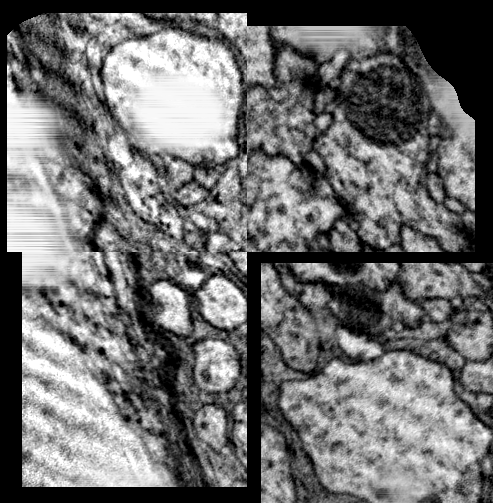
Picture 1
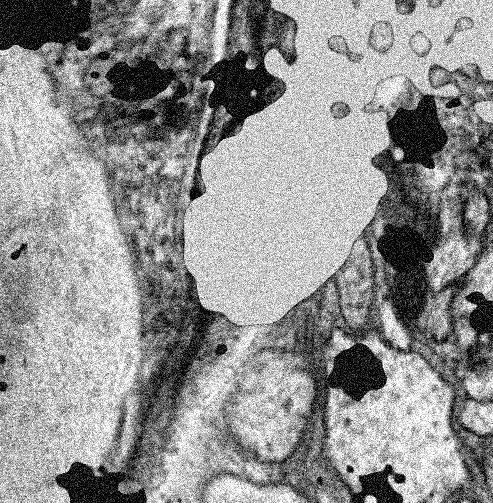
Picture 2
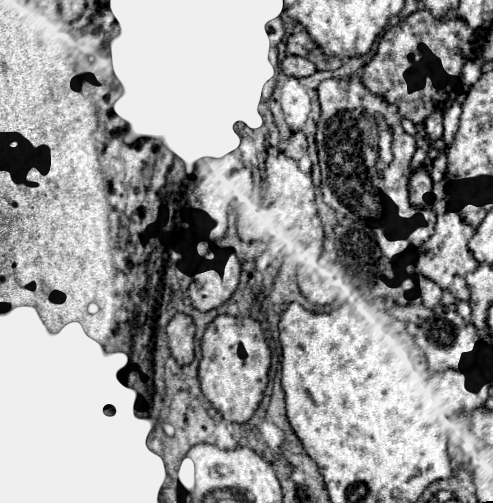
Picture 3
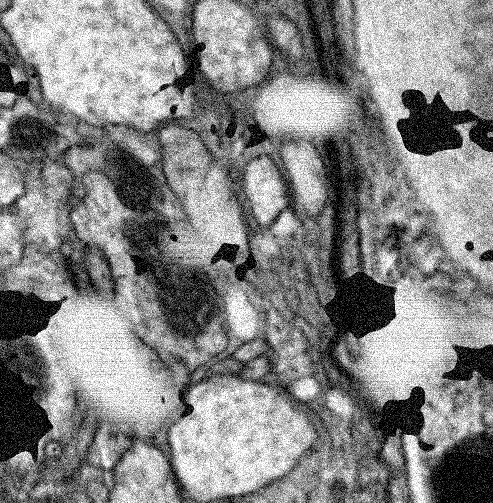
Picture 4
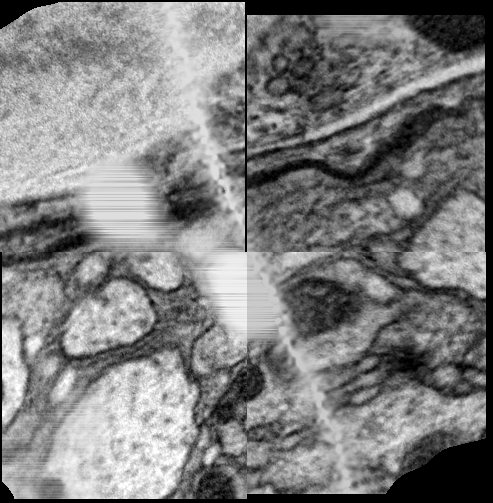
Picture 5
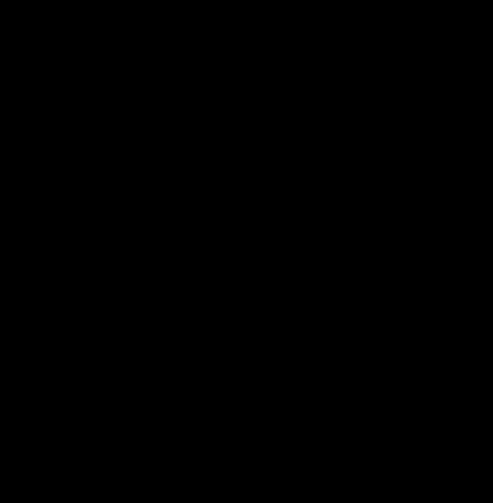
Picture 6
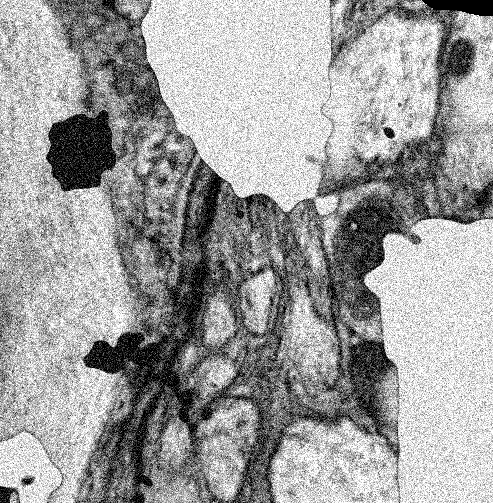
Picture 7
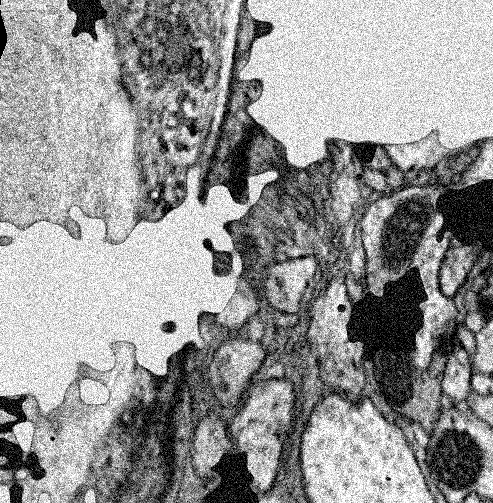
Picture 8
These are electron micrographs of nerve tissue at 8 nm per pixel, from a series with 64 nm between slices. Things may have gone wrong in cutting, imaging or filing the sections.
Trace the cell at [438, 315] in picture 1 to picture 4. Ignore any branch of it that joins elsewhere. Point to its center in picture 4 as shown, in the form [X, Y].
[54, 173]

